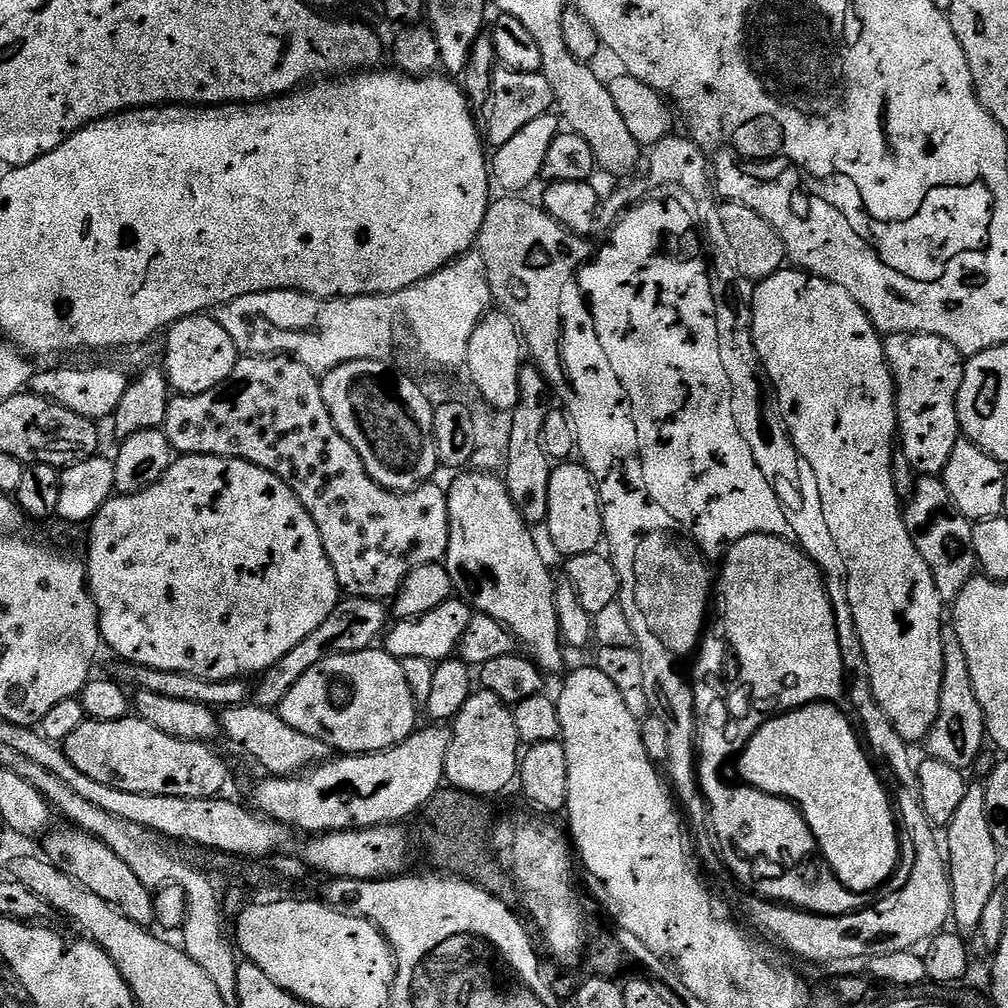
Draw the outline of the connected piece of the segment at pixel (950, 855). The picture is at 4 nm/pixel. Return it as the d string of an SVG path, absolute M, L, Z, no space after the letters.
M969 783L966 798L962 798L954 818L950 818L946 832L946 859L952 887L952 920L961 933L972 934L979 929L986 914L986 906L990 906L992 897L997 895L996 875L1000 872L1002 859L1000 847L994 842L994 834L990 834L990 818L986 814L983 783Z

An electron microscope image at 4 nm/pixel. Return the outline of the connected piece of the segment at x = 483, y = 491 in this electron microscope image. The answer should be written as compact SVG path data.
M464 470L447 489L448 513L450 514L450 538L448 539L448 555L446 567L452 587L479 615L494 618L504 625L521 645L524 644L527 655L536 661L540 671L545 674L565 671L562 633L558 626L556 613L556 585L552 580L552 572L532 537L533 529L525 524L524 519L514 510L514 502L510 502L510 494L506 490L503 479L490 472Z

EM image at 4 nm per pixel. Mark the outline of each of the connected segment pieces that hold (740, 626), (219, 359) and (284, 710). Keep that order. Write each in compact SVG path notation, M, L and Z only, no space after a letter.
M754 534L733 544L727 545L723 553L724 565L718 570L718 579L714 584L714 611L710 616L710 623L705 627L703 637L695 653L696 669L690 672L692 685L692 697L696 703L696 738L699 740L745 740L748 744L750 738L756 733L765 720L797 708L803 708L806 704L819 704L821 702L840 702L846 696L846 673L842 662L842 650L838 646L838 630L832 603L828 597L828 586L819 564L805 554L803 548L792 544L789 540L783 540L777 536L766 534Z
M208 314L188 316L167 329L162 371L168 377L168 386L181 396L197 396L230 378L238 353L230 334L222 330L215 318Z
M376 646L354 654L334 654L322 658L322 662L310 666L310 670L306 670L306 674L294 682L290 694L286 694L278 711L286 723L294 726L294 730L302 730L302 734L310 734L310 738L319 740L326 737L329 749L336 751L337 748L340 754L381 752L401 744L418 728L418 705L406 682L400 660Z

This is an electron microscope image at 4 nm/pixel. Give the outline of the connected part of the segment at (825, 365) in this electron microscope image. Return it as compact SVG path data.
M785 266L779 272L770 274L765 280L759 281L752 292L752 304L750 303L750 315L752 317L752 341L756 347L756 357L760 359L760 367L771 391L774 393L775 403L778 405L779 415L787 431L792 447L806 465L807 471L814 478L818 478L818 494L822 498L822 514L829 530L832 531L832 544L838 553L839 559L844 562L844 571L848 582L848 601L850 610L854 614L854 622L858 630L858 638L862 642L862 650L866 650L866 662L868 663L868 683L872 689L872 696L878 702L878 706L890 718L894 730L909 746L927 741L930 730L938 718L938 702L942 690L942 670L944 659L942 658L942 634L940 633L942 621L946 616L946 604L938 594L938 586L934 582L934 574L930 574L930 566L918 554L910 534L906 530L906 522L902 511L902 502L894 490L894 474L892 473L892 454L894 441L898 436L896 426L896 383L892 372L886 362L884 353L884 340L881 333L876 331L871 318L842 290L842 286L834 286L834 282L826 282L822 278L803 271L795 266Z

